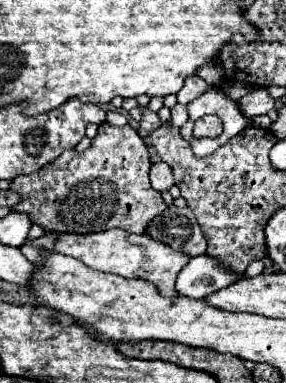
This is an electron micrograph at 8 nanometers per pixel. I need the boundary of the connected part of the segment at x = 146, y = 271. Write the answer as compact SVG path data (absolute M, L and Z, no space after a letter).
M114 228L106 232L92 232L92 234L42 234L40 238L28 240L20 250L30 262L38 262L38 252L50 248L60 254L78 258L86 266L100 270L100 272L110 272L118 274L124 278L142 278L158 286L160 294L164 296L176 296L176 276L178 272L190 262L188 254L180 254L180 250L172 250L164 246L164 242L156 242L154 238L148 238L148 234L128 234L126 230Z

